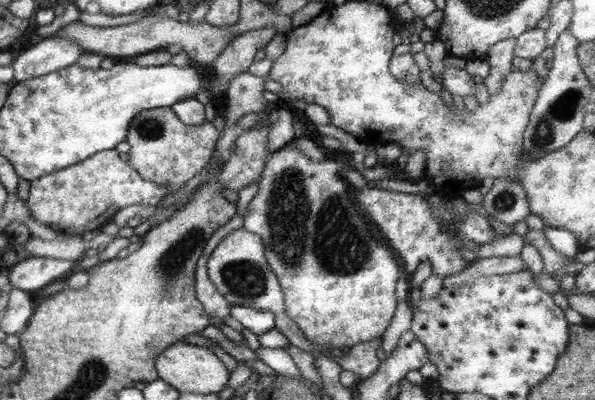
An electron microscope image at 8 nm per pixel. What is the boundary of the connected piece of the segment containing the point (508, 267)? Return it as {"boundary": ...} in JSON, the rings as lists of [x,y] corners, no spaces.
{"boundary":[[[521,254],[515,257],[478,258],[475,262],[471,262],[467,269],[463,270],[460,274],[444,277],[442,289],[452,291],[452,289],[463,287],[466,283],[478,277],[510,274],[519,272],[521,269],[529,269],[527,261]]]}

